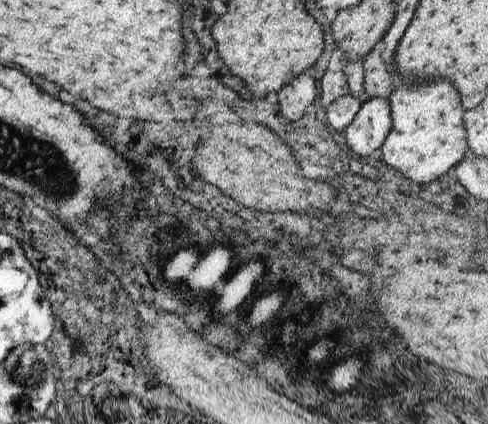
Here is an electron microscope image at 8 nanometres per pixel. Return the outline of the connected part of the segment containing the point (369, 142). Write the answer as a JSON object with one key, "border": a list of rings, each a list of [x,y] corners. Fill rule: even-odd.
{"border":[[[367,98],[357,110],[352,122],[343,130],[344,142],[356,154],[370,154],[384,143],[391,127],[389,100]]]}

